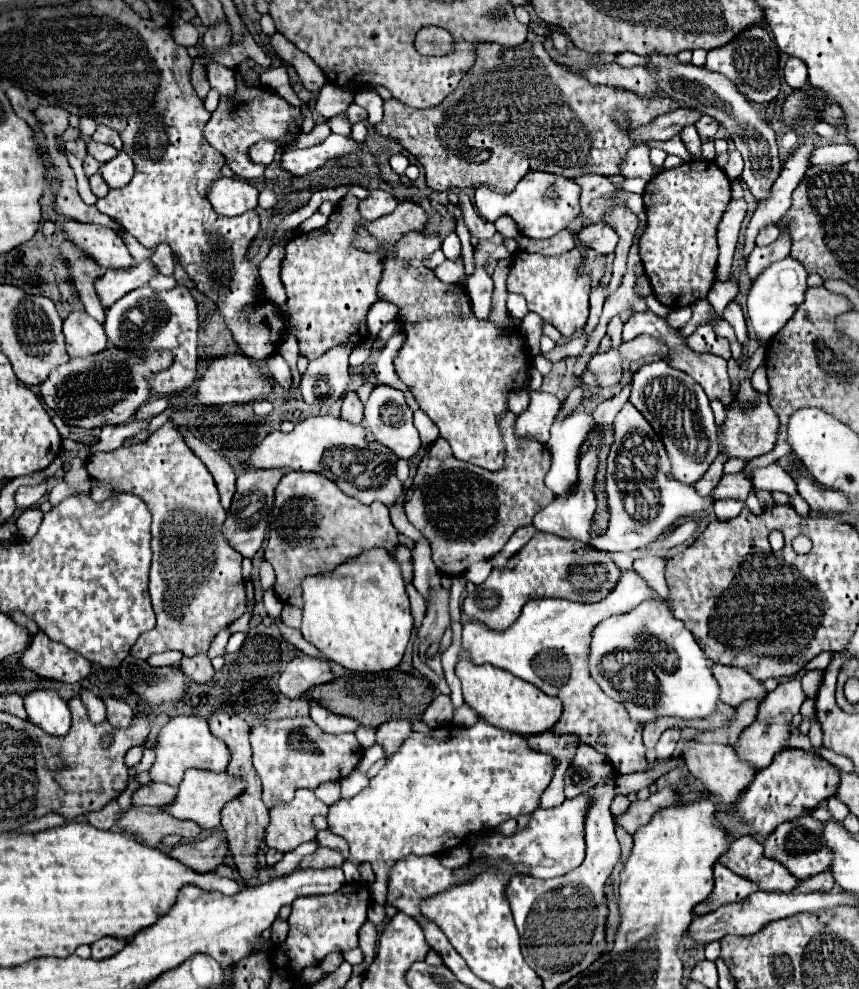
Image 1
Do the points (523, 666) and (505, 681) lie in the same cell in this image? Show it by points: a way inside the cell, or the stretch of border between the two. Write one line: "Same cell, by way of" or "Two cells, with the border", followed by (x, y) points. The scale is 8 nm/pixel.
Two cells, with the border (484, 664), (492, 664), (497, 668), (507, 670), (507, 672), (511, 672), (517, 678), (526, 680), (540, 689)

